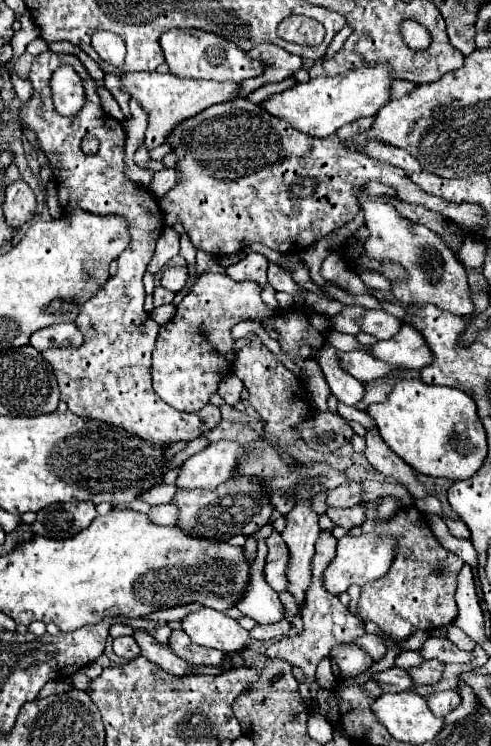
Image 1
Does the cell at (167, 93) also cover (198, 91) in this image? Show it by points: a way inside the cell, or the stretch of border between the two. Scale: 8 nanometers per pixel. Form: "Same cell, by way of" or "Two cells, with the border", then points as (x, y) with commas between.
Same cell, by way of (178, 87)

